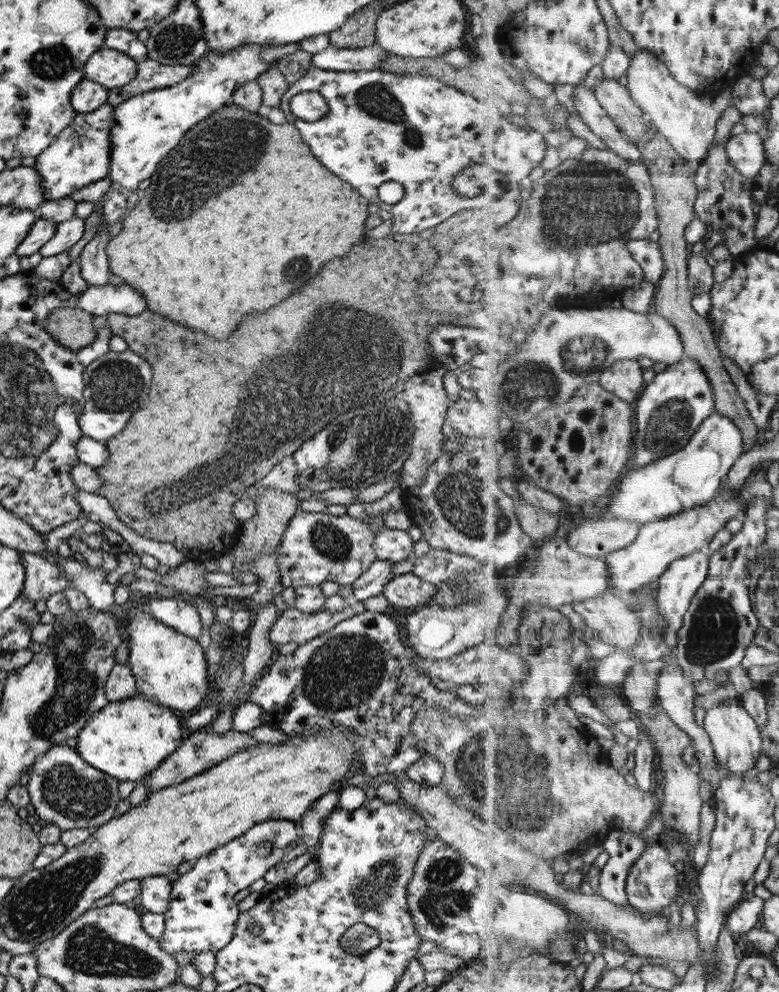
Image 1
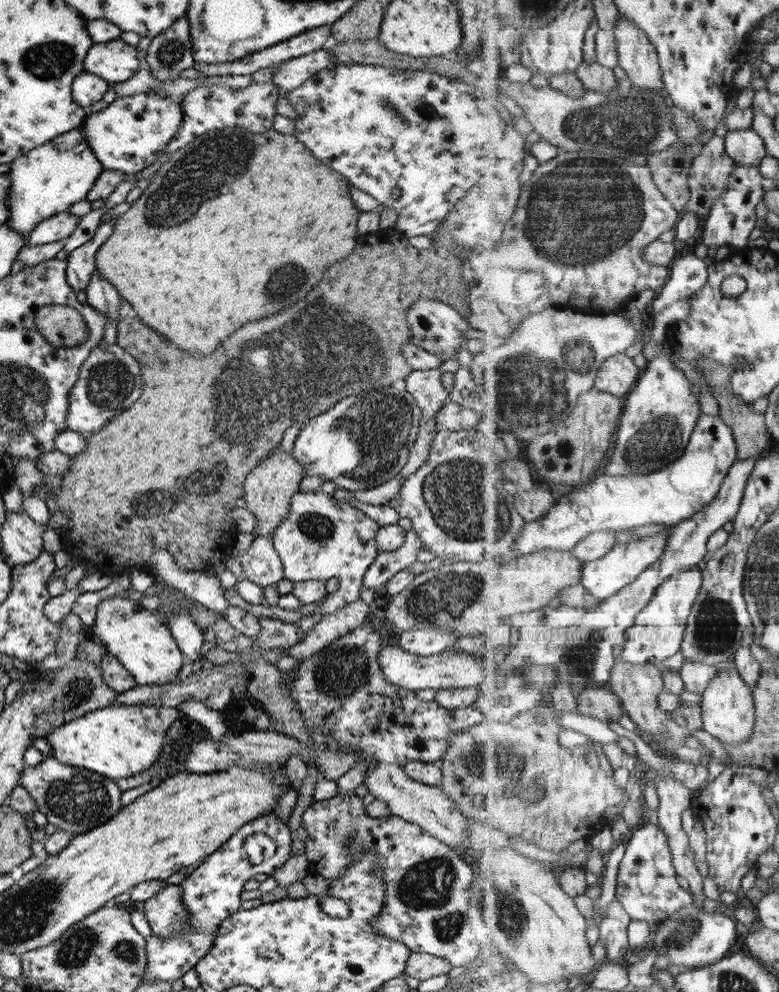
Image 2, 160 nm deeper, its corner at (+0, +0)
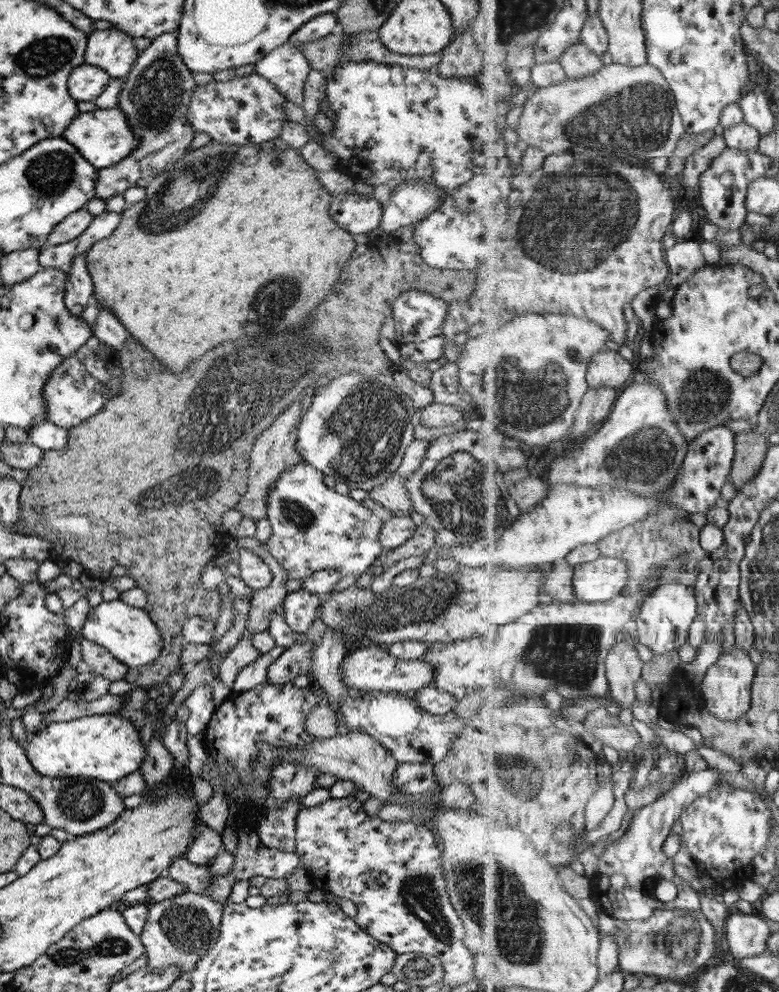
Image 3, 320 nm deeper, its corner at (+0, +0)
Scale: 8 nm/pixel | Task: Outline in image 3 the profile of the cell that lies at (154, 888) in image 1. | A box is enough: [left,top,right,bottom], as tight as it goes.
[138,890,222,974]

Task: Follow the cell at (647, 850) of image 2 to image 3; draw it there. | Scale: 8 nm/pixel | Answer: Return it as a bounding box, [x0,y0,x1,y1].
[591,769,721,920]

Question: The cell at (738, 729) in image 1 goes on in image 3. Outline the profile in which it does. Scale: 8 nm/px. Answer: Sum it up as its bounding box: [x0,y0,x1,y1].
[699,644,755,721]

